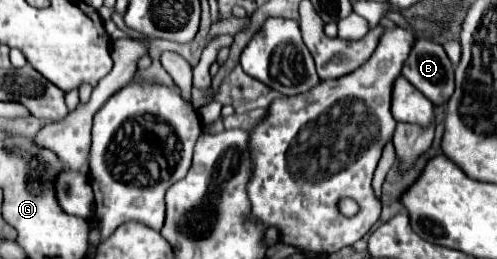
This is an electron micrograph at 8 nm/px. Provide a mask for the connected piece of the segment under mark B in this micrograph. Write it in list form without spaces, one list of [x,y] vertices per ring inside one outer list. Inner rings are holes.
[[[419,39],[401,69],[401,75],[417,87],[429,101],[443,105],[453,95],[453,63],[439,43]]]

